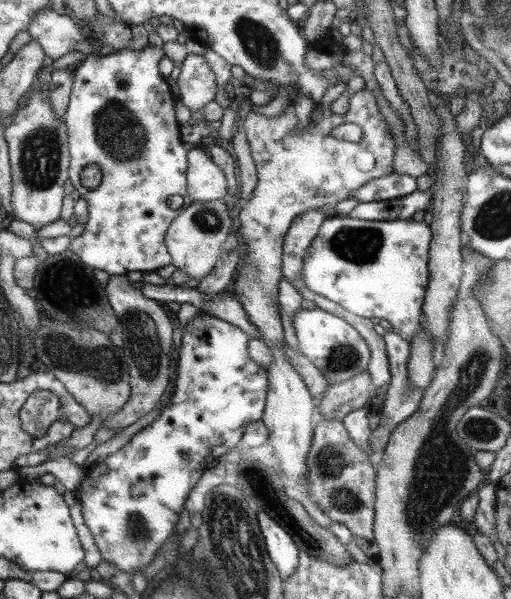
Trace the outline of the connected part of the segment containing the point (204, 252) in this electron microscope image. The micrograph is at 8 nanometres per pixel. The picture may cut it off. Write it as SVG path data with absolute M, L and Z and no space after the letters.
M223 198L211 201L192 201L184 210L179 212L165 231L164 243L175 271L183 271L189 277L202 279L211 272L221 245L227 239L231 227L228 205Z

